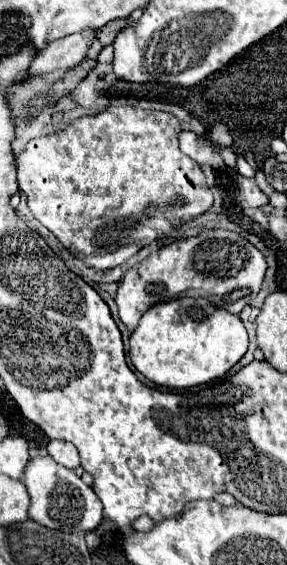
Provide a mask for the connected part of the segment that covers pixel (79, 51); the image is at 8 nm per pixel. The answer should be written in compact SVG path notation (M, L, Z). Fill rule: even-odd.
M83 31L83 33L67 35L59 41L49 43L45 49L41 49L33 57L33 61L27 69L27 75L23 79L19 79L17 85L25 83L33 77L41 77L45 73L51 73L53 69L69 69L69 67L77 65L85 57L93 39L95 39L93 31Z

